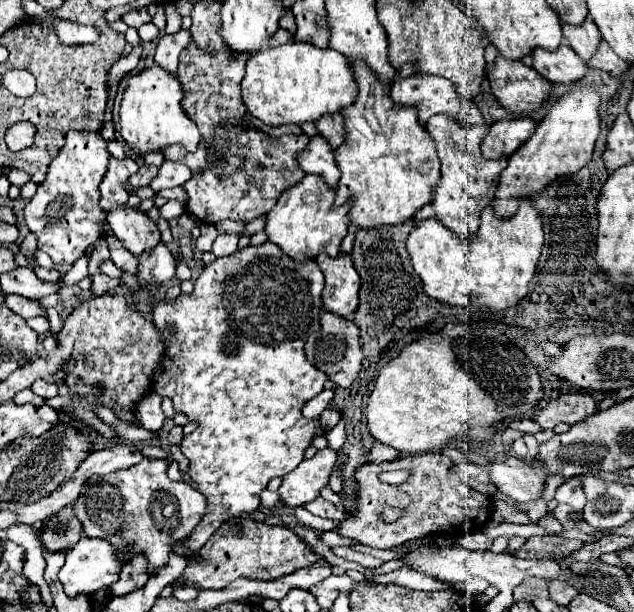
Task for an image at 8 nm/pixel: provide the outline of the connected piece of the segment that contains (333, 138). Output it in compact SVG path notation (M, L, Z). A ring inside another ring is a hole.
M325 114L325 118L321 118L321 120L317 122L319 134L323 134L323 136L329 140L329 144L333 146L333 150L343 144L343 136L341 136L341 132L339 132L337 126L335 126L335 120L337 120L337 118L339 118L339 114Z

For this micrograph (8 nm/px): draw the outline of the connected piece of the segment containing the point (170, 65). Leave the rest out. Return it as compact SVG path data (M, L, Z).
M179 30L171 36L161 36L155 50L155 62L169 72L177 72L179 54L181 50L185 50L185 44L189 44L189 30Z

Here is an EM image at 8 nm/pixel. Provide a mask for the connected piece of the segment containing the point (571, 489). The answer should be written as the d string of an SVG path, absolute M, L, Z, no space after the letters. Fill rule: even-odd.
M577 476L577 478L565 480L565 482L557 488L555 500L557 500L557 502L563 502L563 504L569 504L571 510L575 510L575 512L583 510L583 506L585 506L585 494L583 494L583 490L581 490L581 478Z

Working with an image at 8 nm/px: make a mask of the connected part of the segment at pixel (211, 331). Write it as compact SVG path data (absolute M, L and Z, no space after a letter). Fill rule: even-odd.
M267 240L259 246L245 246L231 256L213 260L201 270L191 294L181 294L175 302L161 300L155 304L153 322L167 342L167 350L161 358L163 370L155 390L161 396L169 396L175 410L199 422L199 428L181 442L181 452L189 460L189 476L207 498L205 518L201 518L197 530L185 538L185 546L189 546L193 554L201 550L221 522L231 516L255 512L259 494L265 490L267 482L297 468L313 434L321 432L317 420L307 420L301 414L303 404L317 396L329 380L325 372L317 370L305 358L307 338L321 328L321 290L323 276L315 258L305 258L305 262L297 264L281 252L279 246ZM169 324L175 326L175 336L167 332Z

